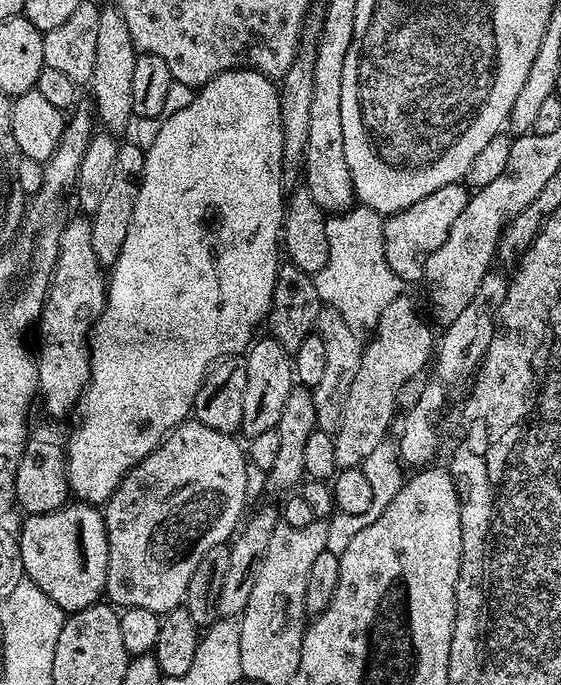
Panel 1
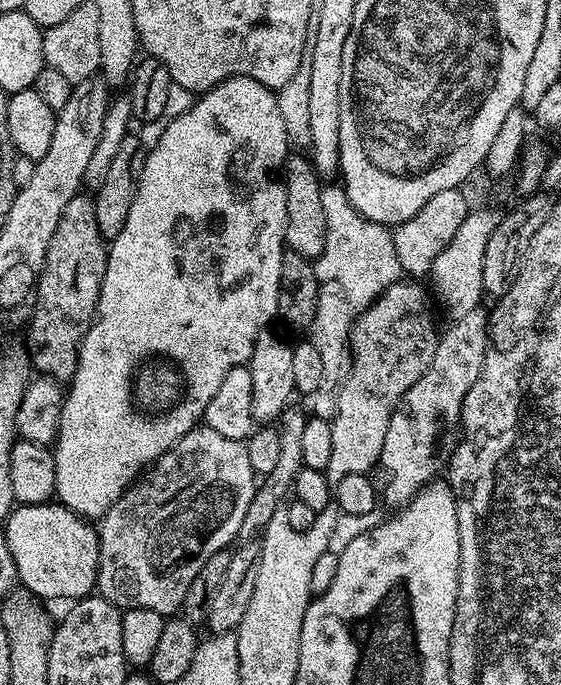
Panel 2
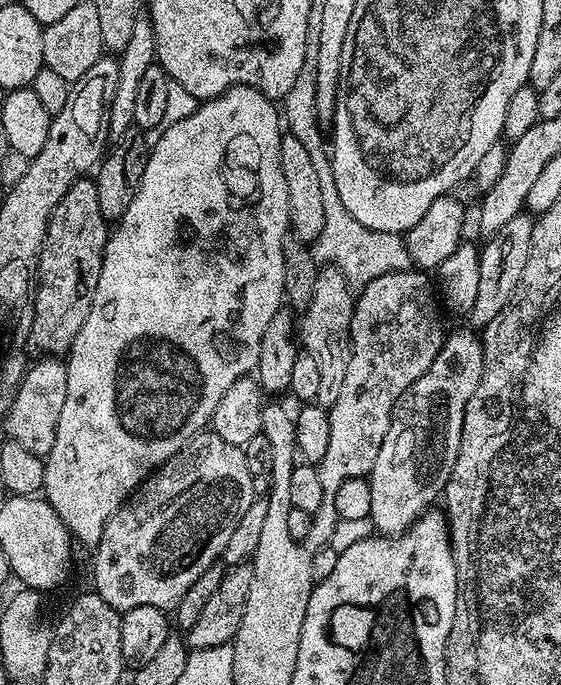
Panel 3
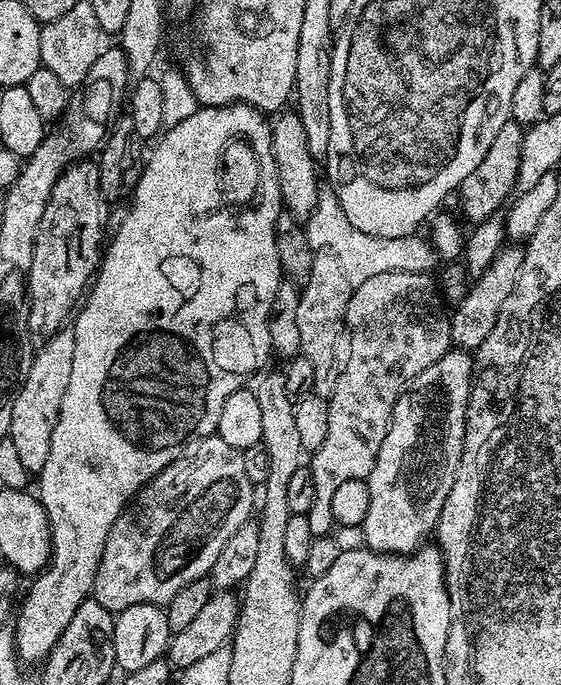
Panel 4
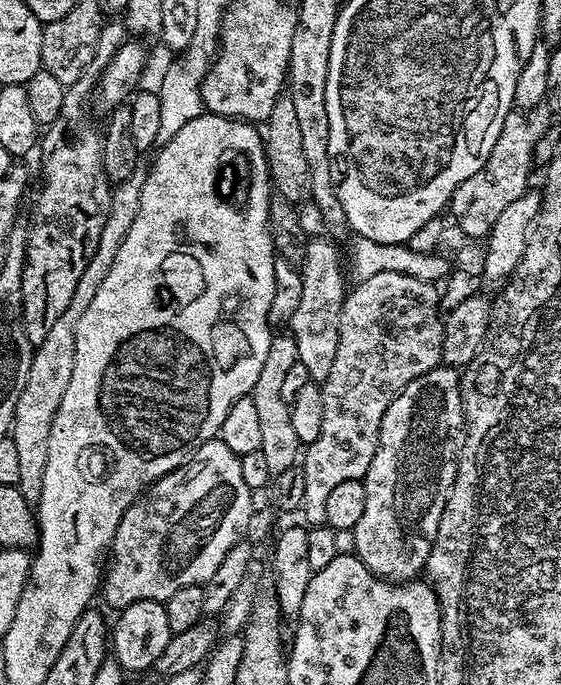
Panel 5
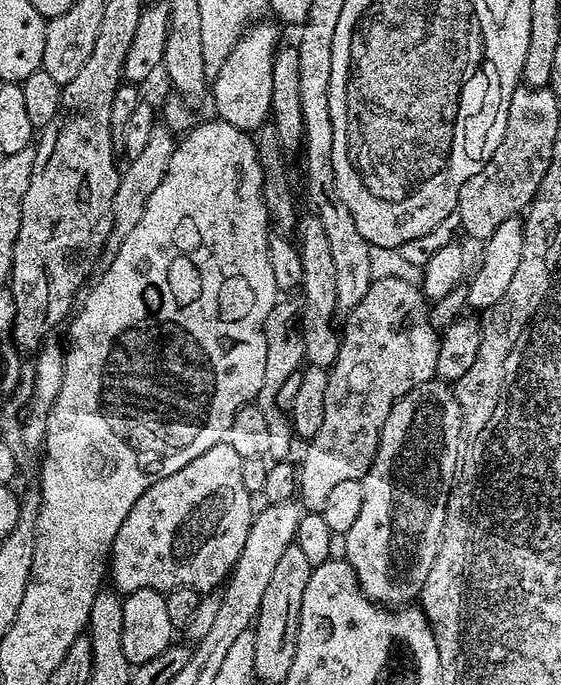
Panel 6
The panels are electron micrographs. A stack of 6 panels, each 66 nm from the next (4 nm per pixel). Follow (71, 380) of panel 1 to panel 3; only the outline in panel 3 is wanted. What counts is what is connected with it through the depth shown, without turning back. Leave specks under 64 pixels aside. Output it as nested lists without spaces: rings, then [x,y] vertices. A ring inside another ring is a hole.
[[[95,179],[75,180],[70,186],[70,190],[66,190],[62,202],[58,202],[58,206],[52,211],[52,217],[48,220],[46,238],[40,251],[38,275],[34,280],[31,347],[41,348],[44,351],[41,353],[44,354],[71,353],[74,338],[78,338],[78,330],[82,330],[82,322],[86,322],[86,318],[90,314],[94,290],[98,286],[98,278],[104,261],[104,247],[109,235],[109,221],[104,219],[102,210],[98,210],[98,190]]]

